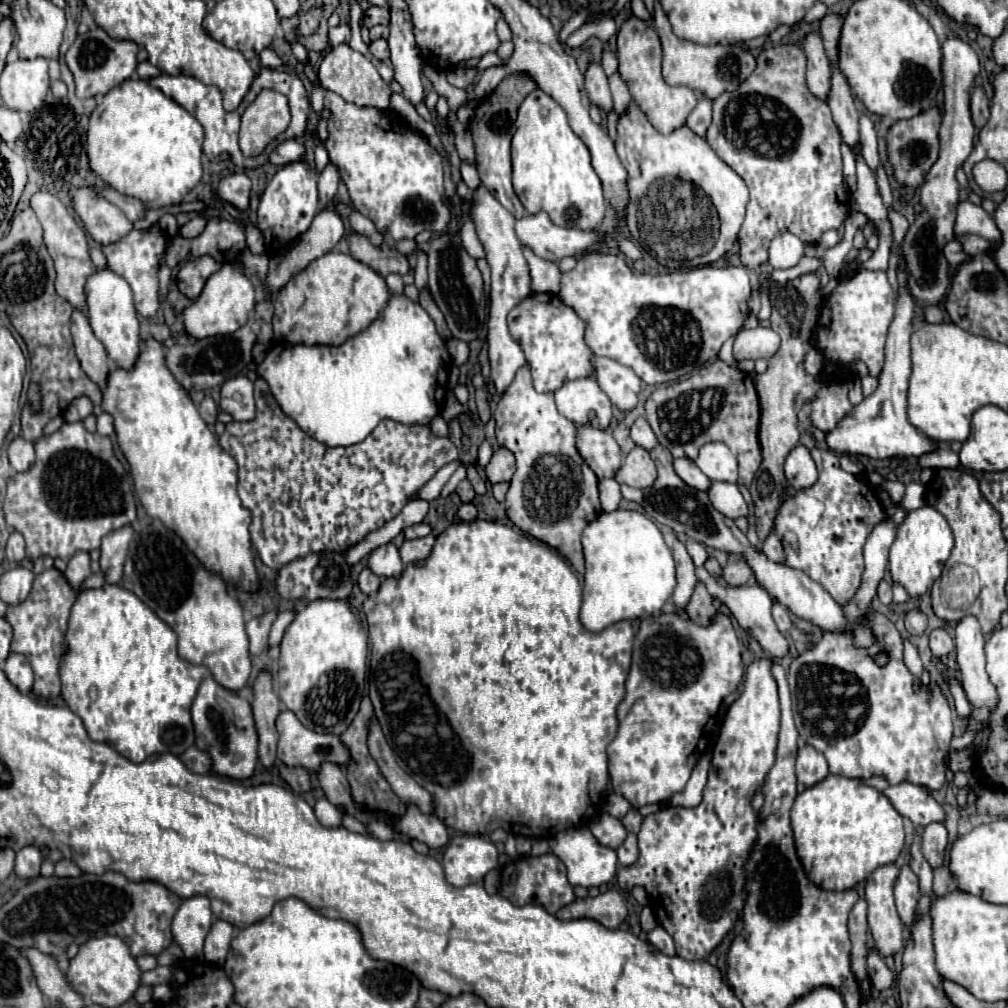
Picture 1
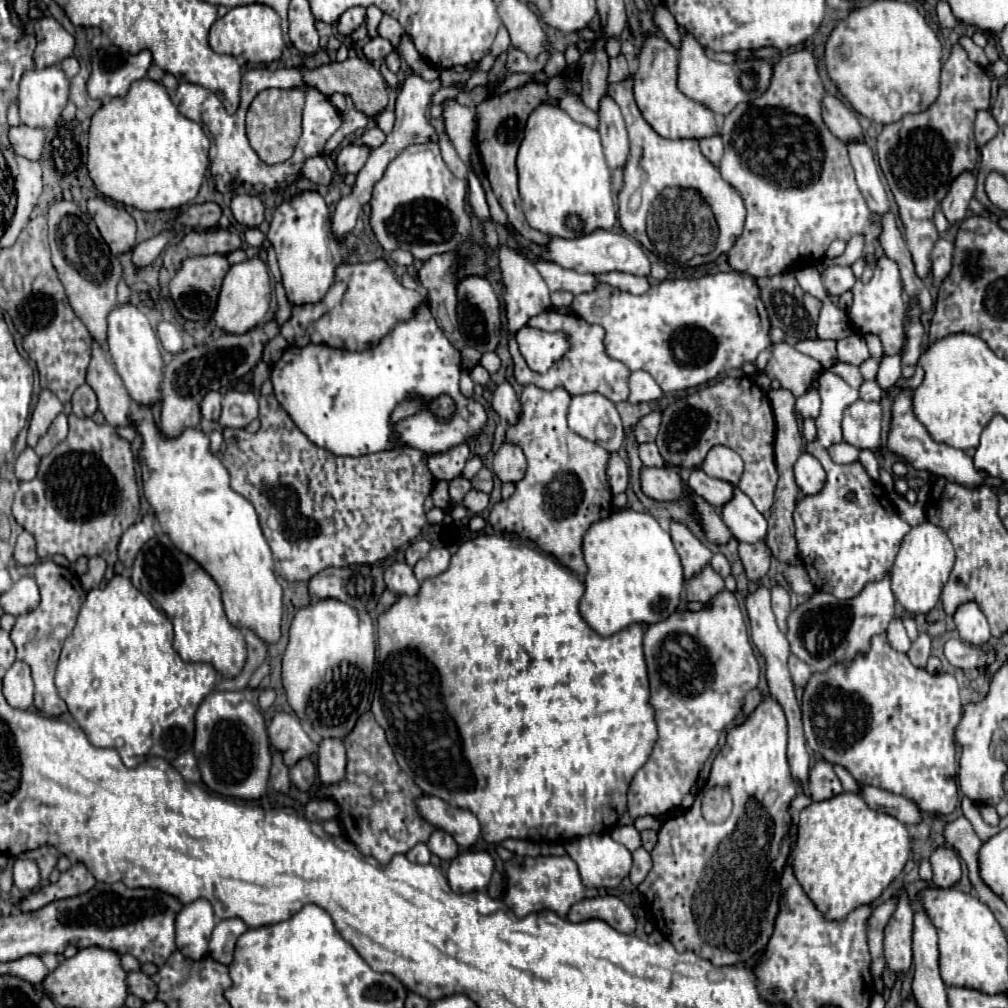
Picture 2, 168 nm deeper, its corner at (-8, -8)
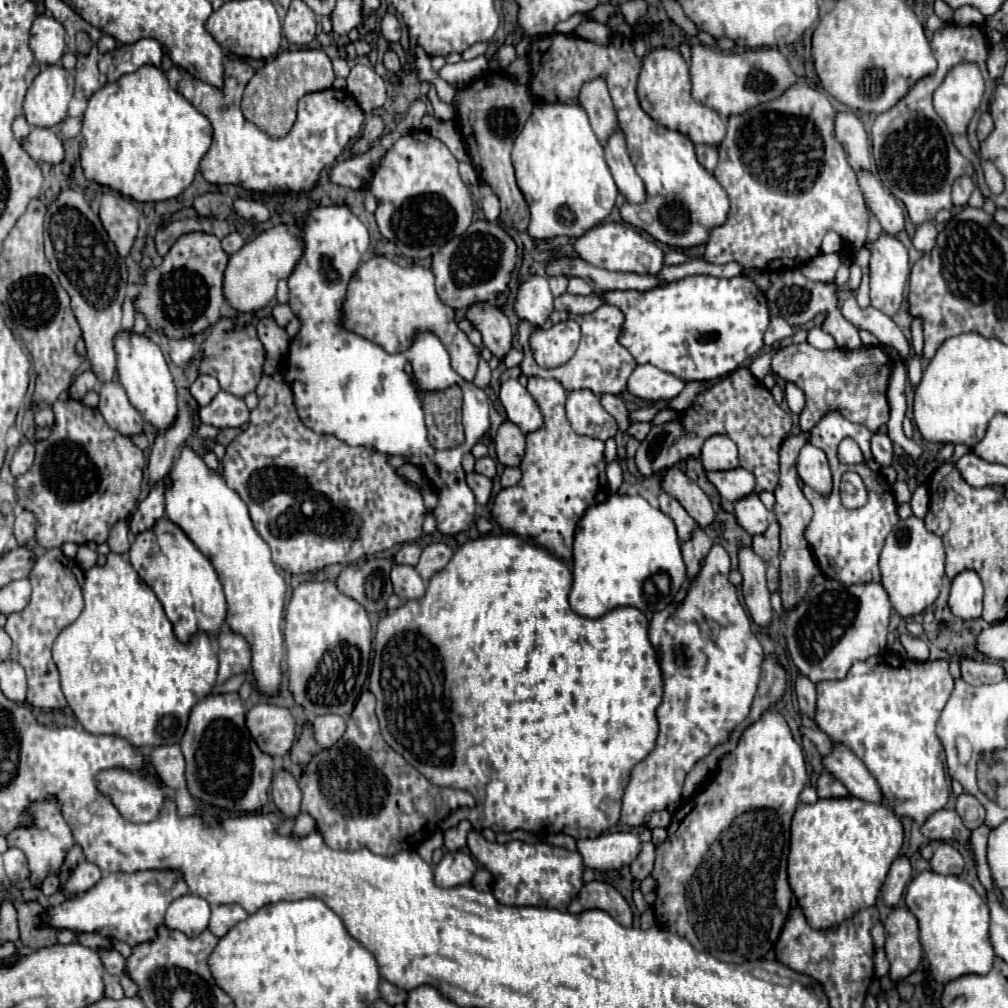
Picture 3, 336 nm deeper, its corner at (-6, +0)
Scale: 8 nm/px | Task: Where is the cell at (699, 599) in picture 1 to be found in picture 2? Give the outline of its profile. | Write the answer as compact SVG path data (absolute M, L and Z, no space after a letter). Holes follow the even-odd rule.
M705 565L697 575L693 575L693 579L689 579L689 583L685 583L687 599L699 603L707 603L715 593L723 589L725 589L723 579L709 565Z

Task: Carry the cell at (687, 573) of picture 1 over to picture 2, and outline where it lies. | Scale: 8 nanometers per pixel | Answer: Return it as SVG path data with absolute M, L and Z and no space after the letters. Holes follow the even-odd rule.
M669 519L669 523L671 523L671 539L681 557L685 579L689 579L695 573L699 573L701 567L705 567L709 563L713 553L689 531L687 525L673 521L673 519Z

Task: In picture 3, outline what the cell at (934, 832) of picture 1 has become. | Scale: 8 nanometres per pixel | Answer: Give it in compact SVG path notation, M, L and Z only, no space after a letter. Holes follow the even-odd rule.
M939 843L931 857L931 869L939 875L959 875L963 871L963 855L949 843Z

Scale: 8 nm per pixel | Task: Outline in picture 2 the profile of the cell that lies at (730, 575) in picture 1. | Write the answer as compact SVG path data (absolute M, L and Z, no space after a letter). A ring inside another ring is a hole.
M765 541L739 543L739 557L749 579L757 581L769 571L769 549Z

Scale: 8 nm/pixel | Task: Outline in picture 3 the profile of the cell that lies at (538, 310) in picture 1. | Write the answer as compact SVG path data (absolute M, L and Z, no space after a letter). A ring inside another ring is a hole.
M601 305L599 309L595 309L589 315L567 315L565 311L553 311L549 315L546 322L546 328L549 329L559 321L565 319L575 319L581 325L581 343L575 351L575 355L565 363L559 365L557 369L541 369L529 349L529 329L531 325L523 319L517 325L517 335L519 335L519 343L523 345L523 361L521 361L521 373L527 377L543 377L543 379L557 379L563 383L563 387L567 391L577 391L577 389L591 389L595 393L611 393L611 395L619 395L627 389L627 379L631 375L631 371L635 369L635 359L631 357L631 353L619 345L617 337L621 333L621 323L623 323L623 313L617 307L611 305Z

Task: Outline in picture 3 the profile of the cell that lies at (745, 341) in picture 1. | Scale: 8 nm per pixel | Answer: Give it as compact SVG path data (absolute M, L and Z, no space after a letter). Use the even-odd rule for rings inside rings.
M809 343L787 345L773 357L771 371L783 381L795 383L799 389L803 389L807 397L805 409L799 415L799 427L803 431L809 431L819 421L819 415L827 411L827 407L839 407L847 419L865 425L871 433L889 421L885 391L891 373L891 359L881 347L863 347L859 351L819 351Z

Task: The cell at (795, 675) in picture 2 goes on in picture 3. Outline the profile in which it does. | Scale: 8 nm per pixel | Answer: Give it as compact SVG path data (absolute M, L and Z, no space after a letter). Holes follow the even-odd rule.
M799 673L795 679L795 691L797 691L801 713L807 713L809 717L813 717L813 711L815 711L815 685L813 685L813 681Z

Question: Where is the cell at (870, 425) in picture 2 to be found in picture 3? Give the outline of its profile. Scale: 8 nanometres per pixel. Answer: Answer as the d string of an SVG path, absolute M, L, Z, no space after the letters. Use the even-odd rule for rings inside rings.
M873 433L871 435L871 453L873 459L885 469L893 461L893 443L885 433Z

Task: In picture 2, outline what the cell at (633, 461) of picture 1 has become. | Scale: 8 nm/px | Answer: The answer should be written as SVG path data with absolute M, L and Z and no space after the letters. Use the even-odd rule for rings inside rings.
M643 467L641 487L643 487L643 493L655 501L679 501L683 495L683 481L677 469Z

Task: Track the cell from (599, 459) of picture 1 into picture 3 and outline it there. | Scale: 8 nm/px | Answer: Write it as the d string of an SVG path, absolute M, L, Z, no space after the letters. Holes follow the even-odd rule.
M611 461L607 465L607 479L609 479L611 493L615 493L621 487L621 483L623 483L623 471L621 471L621 465L617 461Z

